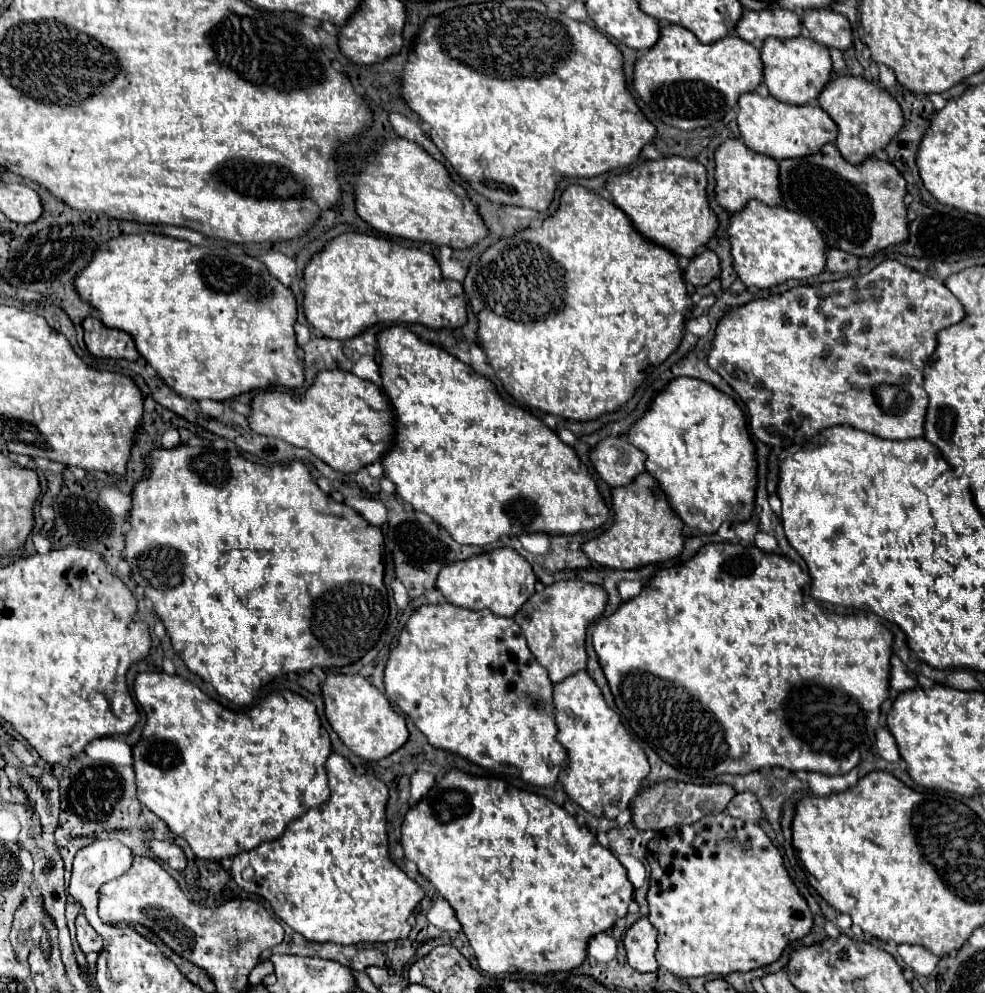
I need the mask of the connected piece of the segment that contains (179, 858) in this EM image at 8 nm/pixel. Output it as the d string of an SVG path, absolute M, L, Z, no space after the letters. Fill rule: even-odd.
M148 840L148 850L154 854L154 858L166 862L174 870L186 868L186 856L176 844L162 842L162 840Z

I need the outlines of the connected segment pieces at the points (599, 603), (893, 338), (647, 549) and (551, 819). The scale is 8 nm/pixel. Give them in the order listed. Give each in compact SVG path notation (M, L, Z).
M566 580L544 586L544 590L532 594L526 604L514 614L514 622L522 628L528 648L536 656L538 664L546 668L548 678L554 684L586 668L586 626L604 612L606 602L608 596L600 586Z
M884 260L876 268L872 268L868 274L862 274L858 278L846 276L846 278L840 278L834 282L822 282L816 286L796 286L784 294L756 298L756 300L750 300L748 304L730 308L718 320L716 334L710 346L710 354L708 354L708 366L714 372L718 372L732 386L732 390L740 396L740 400L744 402L748 410L752 434L768 446L784 448L790 444L806 444L812 436L816 436L816 432L820 432L822 428L836 426L836 424L848 424L858 430L876 434L880 438L890 438L890 440L918 438L918 436L924 436L924 416L926 416L926 406L928 406L928 396L922 388L922 366L930 360L936 348L938 332L952 324L958 324L962 318L964 318L962 304L956 300L954 294L948 292L948 288L940 280L934 280L910 266L904 266L898 260Z
M648 472L638 474L628 486L612 488L612 508L612 526L600 536L586 540L582 546L582 552L590 560L610 568L634 570L638 566L646 566L652 562L672 560L682 552L682 522L672 512L666 494L656 486L656 480Z
M448 770L440 780L436 780L436 784L430 788L430 792L420 802L410 806L408 812L404 814L400 844L404 850L404 858L412 860L418 866L418 872L422 876L426 876L434 884L438 894L454 908L458 922L462 924L462 930L464 930L470 946L474 948L480 970L484 970L486 974L492 974L492 976L502 974L502 972L546 974L546 972L556 972L556 970L566 972L566 970L578 968L586 958L588 938L612 928L612 924L618 918L626 916L628 904L632 902L634 888L626 876L626 868L618 862L618 858L608 848L598 844L596 836L586 826L580 826L574 820L574 816L570 816L562 806L558 806L558 804L550 802L548 798L538 796L534 792L524 794L524 790L508 786L508 782L504 778L478 778L478 776L470 776L462 770Z

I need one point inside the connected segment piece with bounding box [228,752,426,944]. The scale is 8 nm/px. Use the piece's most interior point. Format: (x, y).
(329, 876)

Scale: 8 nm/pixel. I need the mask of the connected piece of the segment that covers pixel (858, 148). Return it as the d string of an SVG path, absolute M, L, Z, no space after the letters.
M838 76L836 80L830 80L818 96L818 106L836 122L838 136L834 146L840 150L842 158L852 164L858 164L876 150L886 148L886 144L904 126L898 102L878 84L868 82L862 76Z

